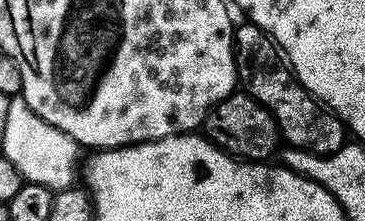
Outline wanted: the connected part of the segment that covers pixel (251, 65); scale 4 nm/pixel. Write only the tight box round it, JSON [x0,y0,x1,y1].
[234,23,348,157]

